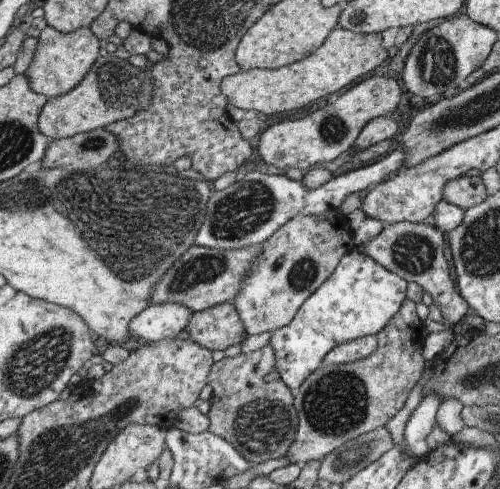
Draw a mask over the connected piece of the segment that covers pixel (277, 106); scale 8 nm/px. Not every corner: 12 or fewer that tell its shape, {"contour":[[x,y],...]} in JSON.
{"contour":[[337,27],[307,58],[222,80],[235,107],[300,110],[372,74],[380,33]]}

